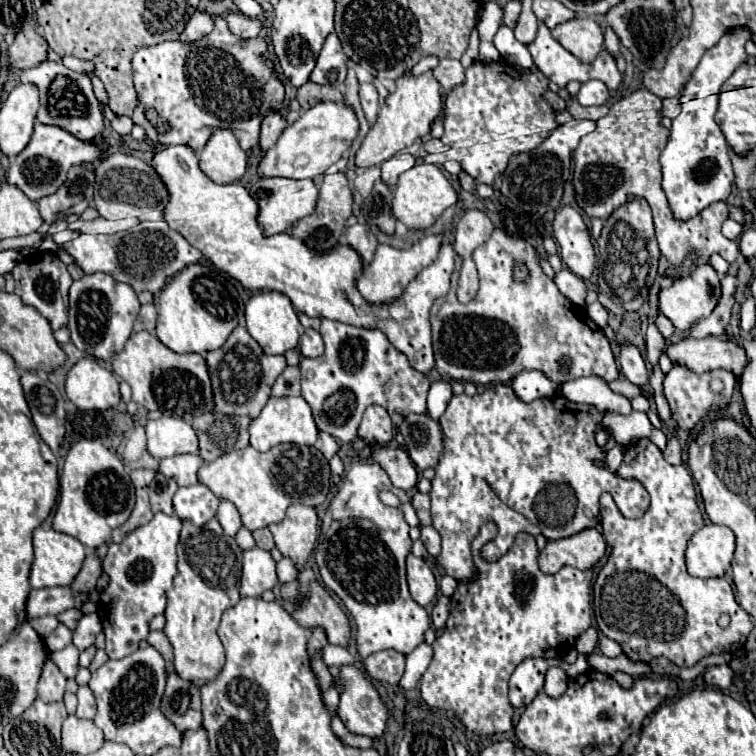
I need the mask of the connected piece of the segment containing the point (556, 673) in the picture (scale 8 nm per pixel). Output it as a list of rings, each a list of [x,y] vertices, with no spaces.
[[[550,668],[548,674],[546,674],[546,684],[544,684],[544,692],[552,698],[556,696],[562,696],[568,688],[568,678],[564,674],[564,670],[560,668]]]

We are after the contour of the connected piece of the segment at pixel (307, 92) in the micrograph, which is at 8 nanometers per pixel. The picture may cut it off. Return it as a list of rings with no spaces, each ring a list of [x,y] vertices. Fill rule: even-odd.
[[[306,82],[304,86],[298,88],[296,100],[300,102],[302,110],[308,110],[308,108],[312,108],[318,102],[336,102],[336,104],[344,102],[344,96],[342,96],[342,92],[338,92],[332,86],[320,86],[320,84]]]

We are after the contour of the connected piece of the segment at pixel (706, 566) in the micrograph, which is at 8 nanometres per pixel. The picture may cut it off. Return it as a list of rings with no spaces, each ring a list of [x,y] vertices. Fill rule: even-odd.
[[[706,524],[688,542],[686,568],[690,576],[726,576],[734,554],[734,534],[726,526]]]

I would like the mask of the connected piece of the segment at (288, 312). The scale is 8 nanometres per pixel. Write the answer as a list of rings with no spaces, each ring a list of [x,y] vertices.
[[[270,290],[256,292],[250,296],[250,300],[246,304],[246,328],[266,354],[284,354],[286,350],[296,348],[300,330],[302,330],[300,320],[296,316],[294,306],[288,300],[288,296],[284,296],[280,292],[270,292]]]

